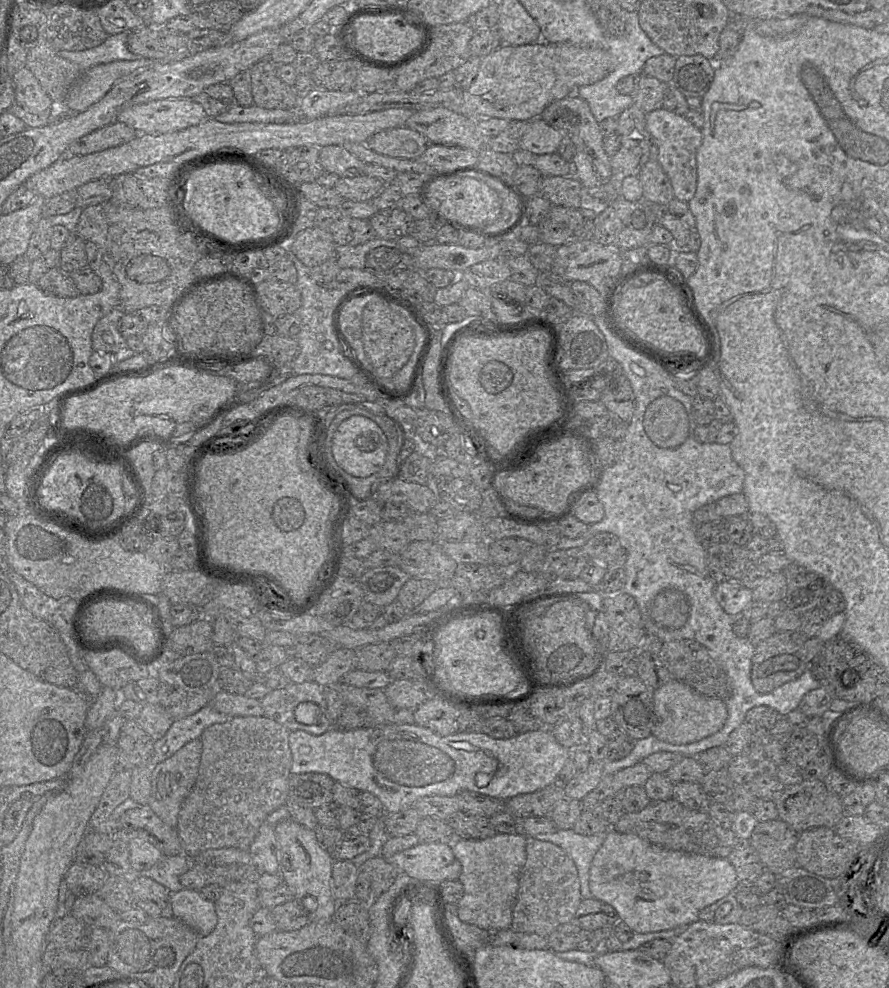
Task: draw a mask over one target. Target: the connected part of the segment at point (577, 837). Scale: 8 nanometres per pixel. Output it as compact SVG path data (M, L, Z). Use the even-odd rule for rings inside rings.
M568 828L537 834L535 838L554 843L570 856L578 871L582 899L593 898L589 888L589 870L594 855L605 840L605 833L582 835L573 828Z

